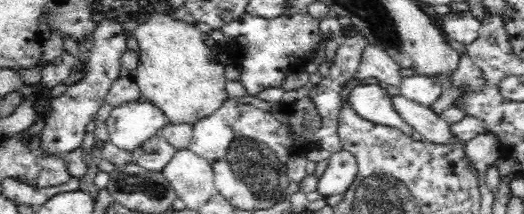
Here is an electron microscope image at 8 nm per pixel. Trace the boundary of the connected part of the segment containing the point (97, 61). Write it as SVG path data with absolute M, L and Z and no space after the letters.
M100 18L94 33L93 47L90 48L88 68L83 79L73 85L69 85L62 95L52 97L50 100L49 118L41 136L41 147L47 155L61 154L65 156L68 152L75 150L82 143L86 134L87 125L97 117L101 104L105 104L105 96L111 85L117 78L122 69L121 57L127 48L127 39L121 21L113 18Z

